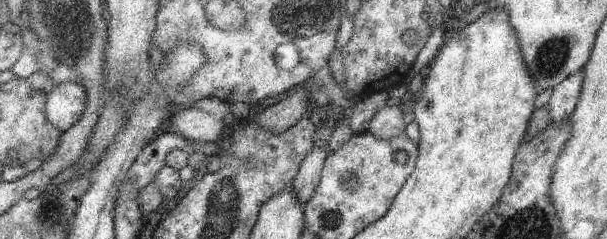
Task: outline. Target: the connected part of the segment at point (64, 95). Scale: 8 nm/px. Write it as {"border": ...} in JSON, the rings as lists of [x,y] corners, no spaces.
{"border":[[[75,81],[57,83],[46,93],[46,117],[62,133],[73,127],[81,119],[87,103],[87,95],[81,84]]]}

